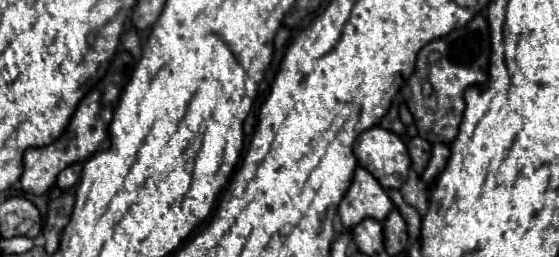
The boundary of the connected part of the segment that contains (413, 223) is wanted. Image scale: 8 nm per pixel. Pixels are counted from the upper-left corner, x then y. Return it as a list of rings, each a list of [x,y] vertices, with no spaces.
[[[389,191],[389,197],[391,197],[391,201],[395,203],[395,207],[401,211],[401,215],[405,217],[405,221],[407,221],[409,239],[415,241],[415,239],[419,237],[419,229],[421,229],[421,217],[419,217],[419,213],[417,213],[411,205],[407,205],[407,203],[403,201],[403,197],[401,197],[399,191]]]

